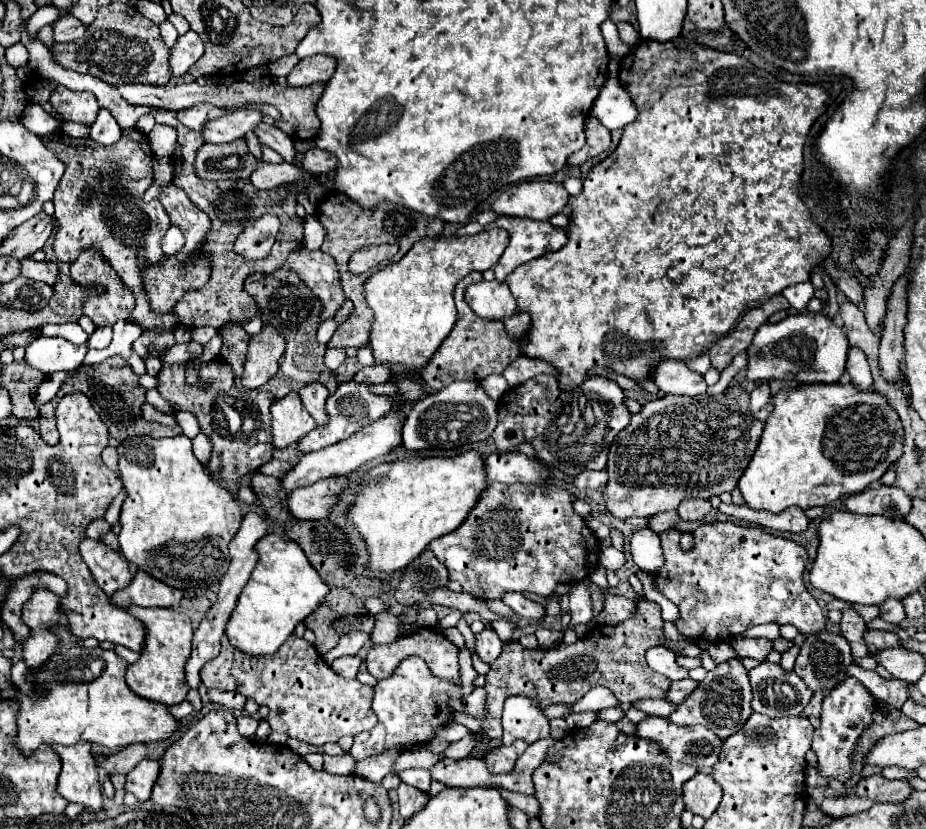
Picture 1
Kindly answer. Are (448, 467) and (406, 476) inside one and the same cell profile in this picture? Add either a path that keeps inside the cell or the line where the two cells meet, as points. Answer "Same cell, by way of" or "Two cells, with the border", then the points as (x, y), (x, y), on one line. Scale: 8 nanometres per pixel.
Same cell, by way of (427, 477)

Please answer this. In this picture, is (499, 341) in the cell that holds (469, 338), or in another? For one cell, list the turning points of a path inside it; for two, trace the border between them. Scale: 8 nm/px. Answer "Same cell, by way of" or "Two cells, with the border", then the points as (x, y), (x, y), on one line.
Same cell, by way of (483, 337)

